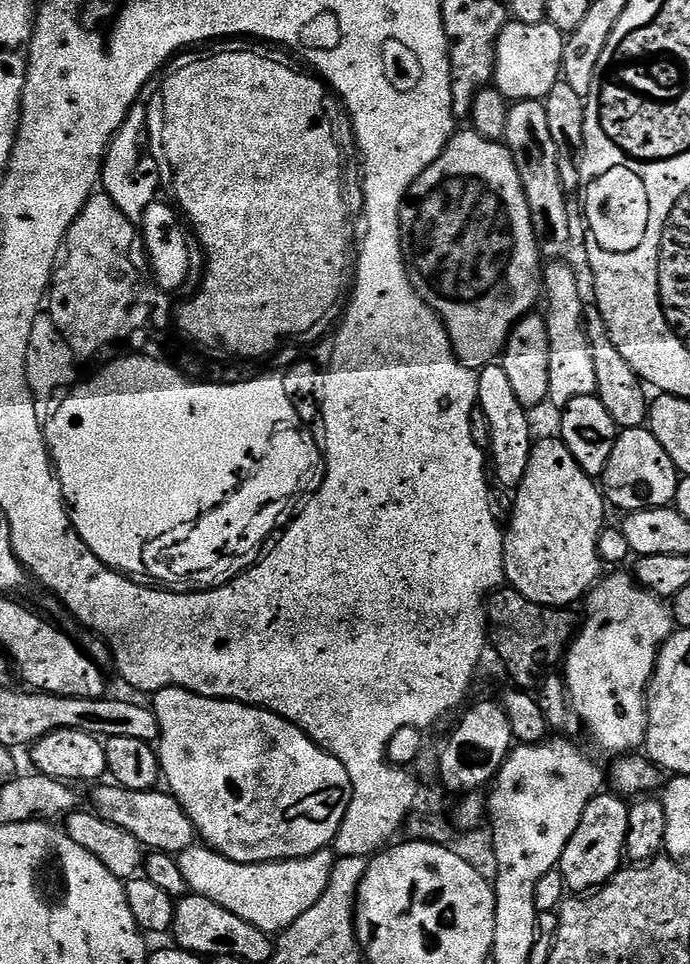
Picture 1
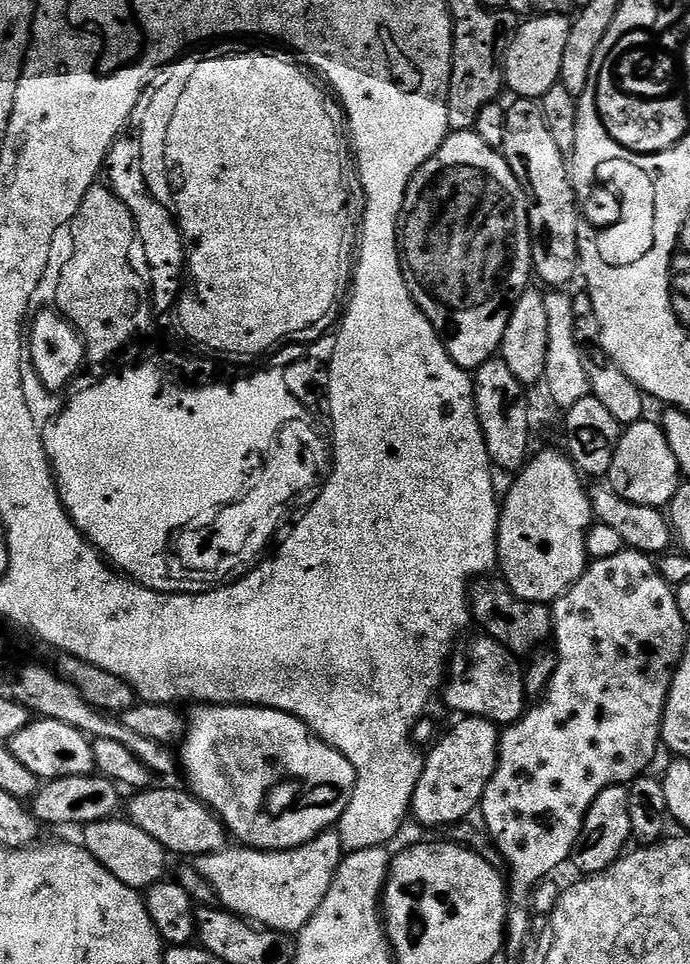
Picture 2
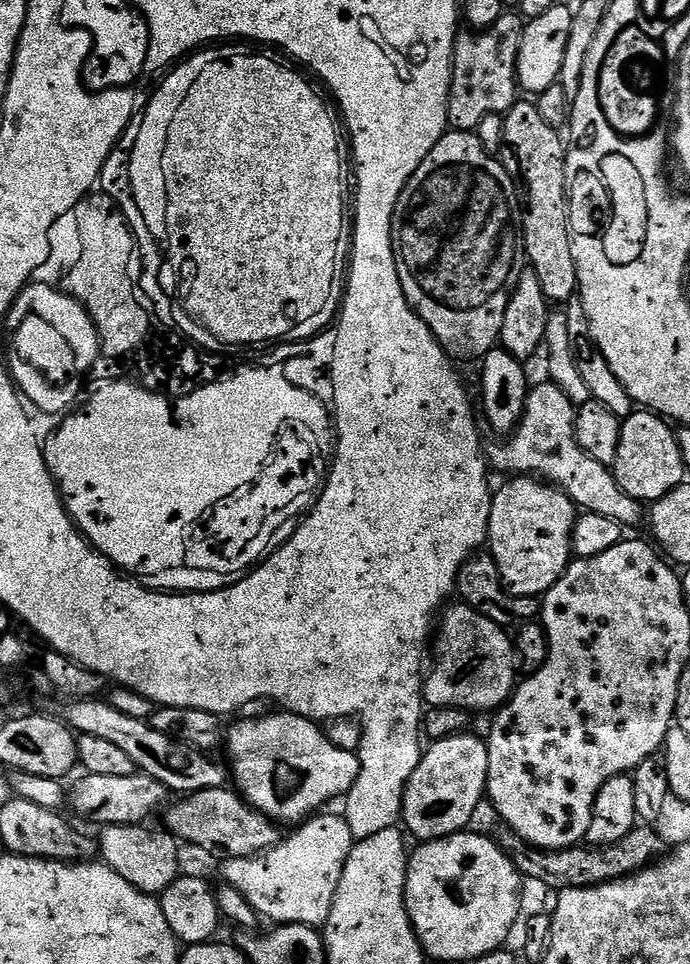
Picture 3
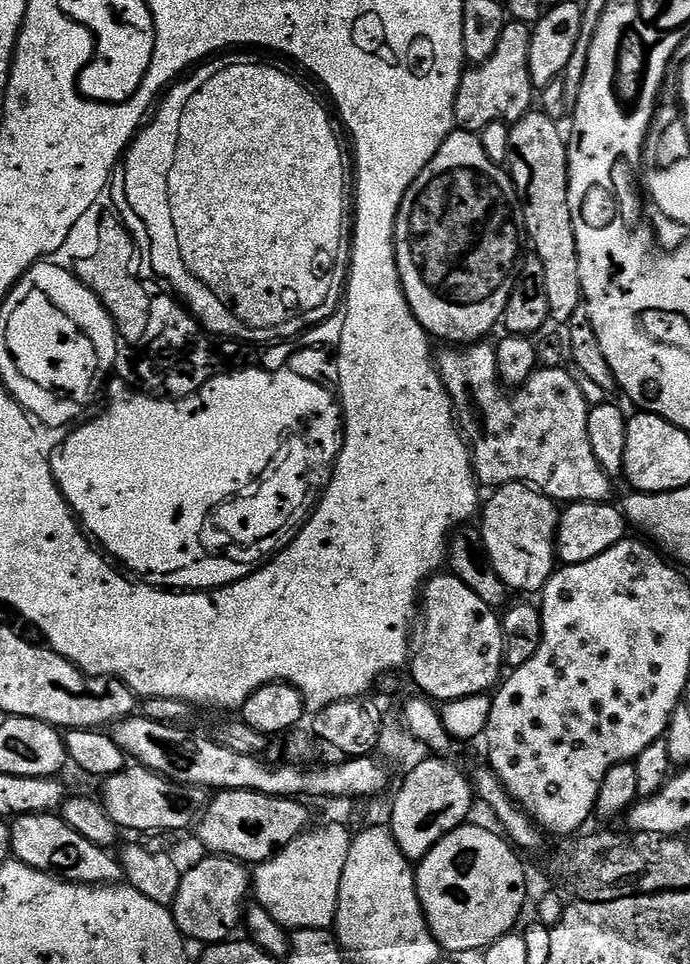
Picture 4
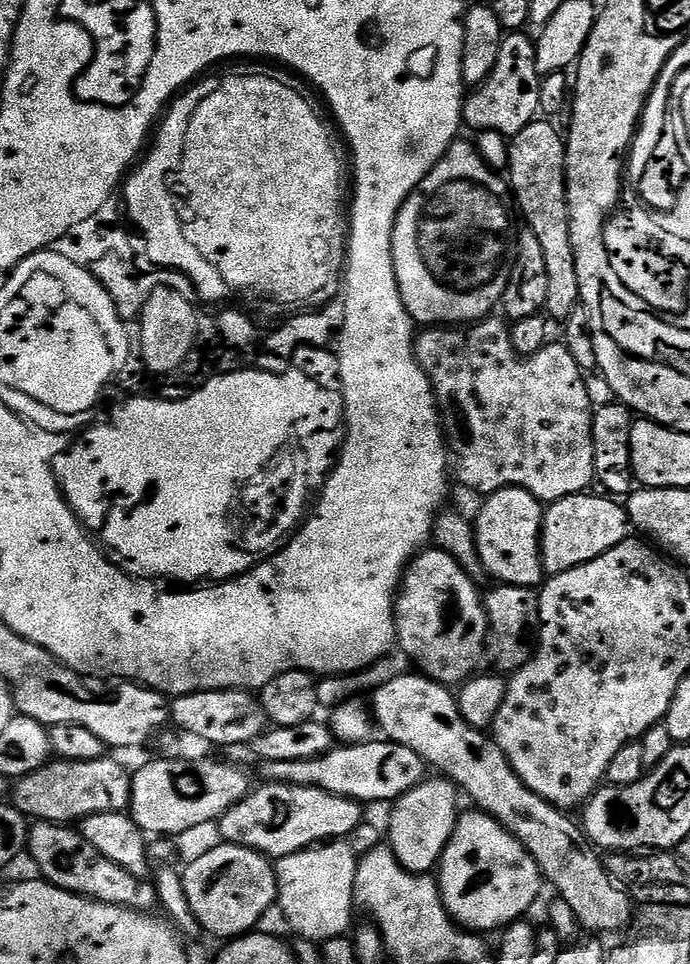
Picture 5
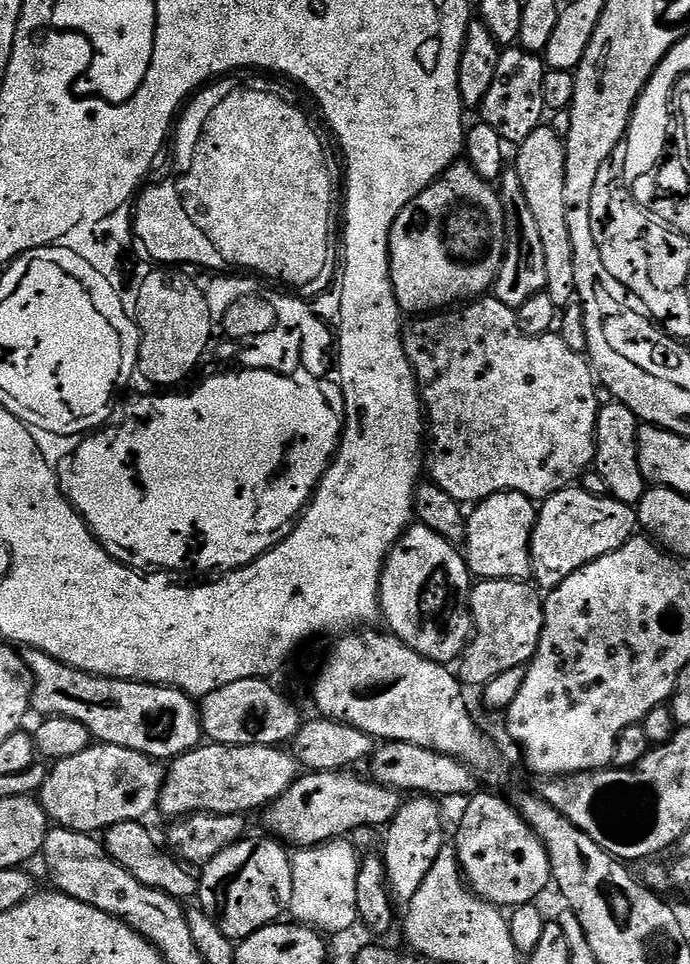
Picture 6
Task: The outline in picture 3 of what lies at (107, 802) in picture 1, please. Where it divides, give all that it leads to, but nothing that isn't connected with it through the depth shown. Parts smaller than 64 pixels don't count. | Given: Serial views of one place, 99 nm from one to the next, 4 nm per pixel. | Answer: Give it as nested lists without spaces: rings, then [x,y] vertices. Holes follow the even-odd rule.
[[[231,787],[193,792],[177,800],[180,801],[176,805],[173,803],[163,813],[164,824],[169,828],[167,831],[177,841],[185,840],[204,852],[213,852],[219,858],[233,860],[243,856],[259,856],[272,845],[279,844],[282,839],[281,829],[257,808],[251,808],[239,791]]]

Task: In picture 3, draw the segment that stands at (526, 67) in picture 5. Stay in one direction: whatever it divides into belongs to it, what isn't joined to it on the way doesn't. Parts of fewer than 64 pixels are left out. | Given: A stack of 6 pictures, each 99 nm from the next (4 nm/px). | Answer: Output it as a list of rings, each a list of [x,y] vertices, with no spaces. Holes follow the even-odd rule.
[[[505,14],[502,18],[498,18],[498,22],[494,22],[494,26],[477,31],[473,34],[471,31],[464,32],[461,31],[456,37],[456,45],[452,51],[452,94],[448,98],[448,127],[449,129],[458,132],[470,132],[475,133],[479,129],[480,124],[486,118],[491,116],[498,116],[501,114],[507,114],[510,109],[512,109],[518,102],[518,81],[516,78],[516,67],[518,66],[518,50],[522,46],[522,34],[524,33],[524,25],[526,21],[523,16],[519,14]]]

